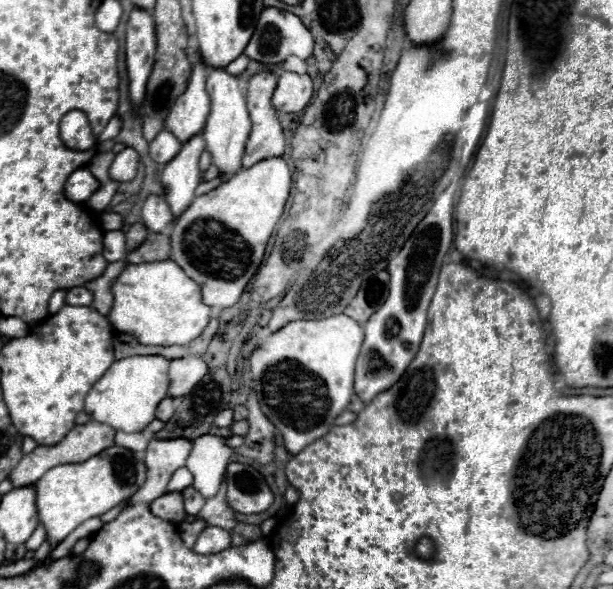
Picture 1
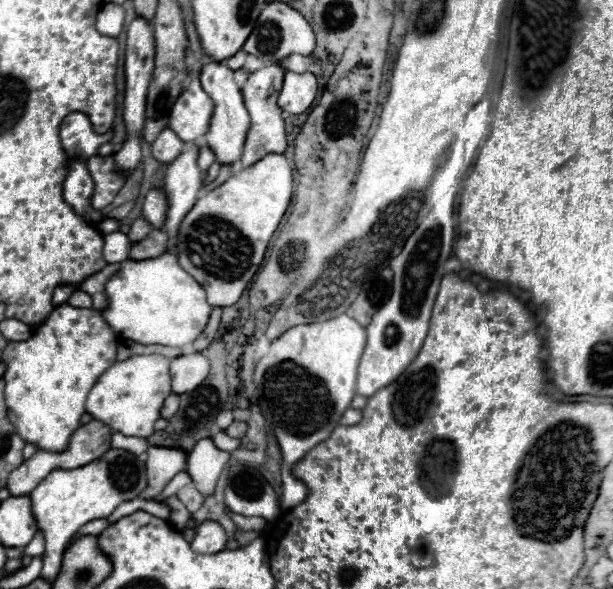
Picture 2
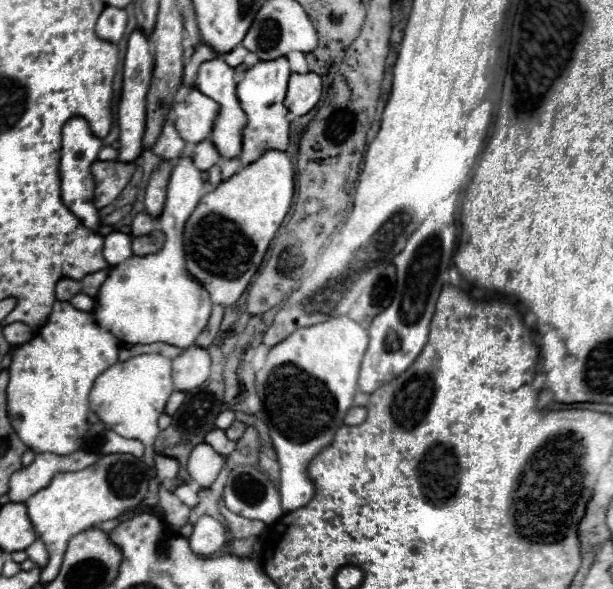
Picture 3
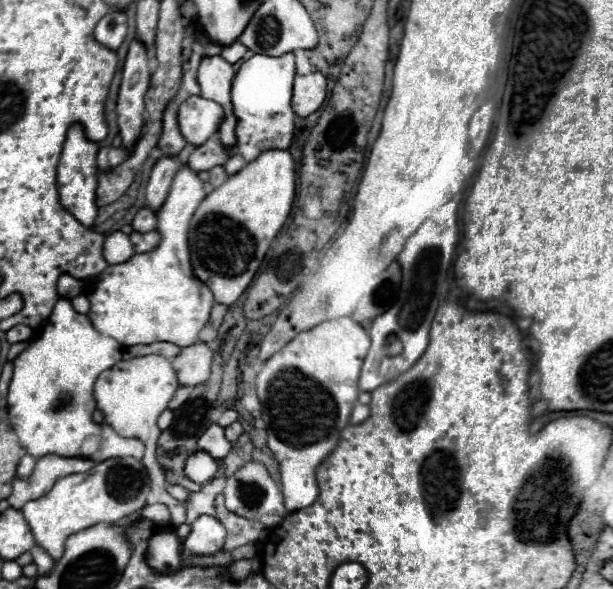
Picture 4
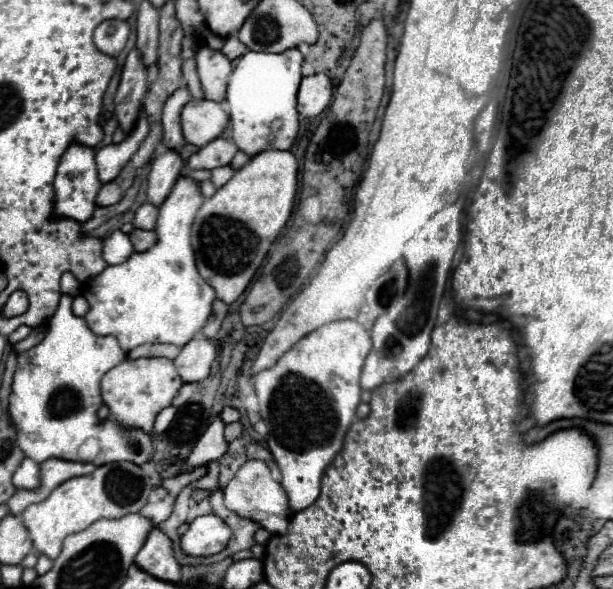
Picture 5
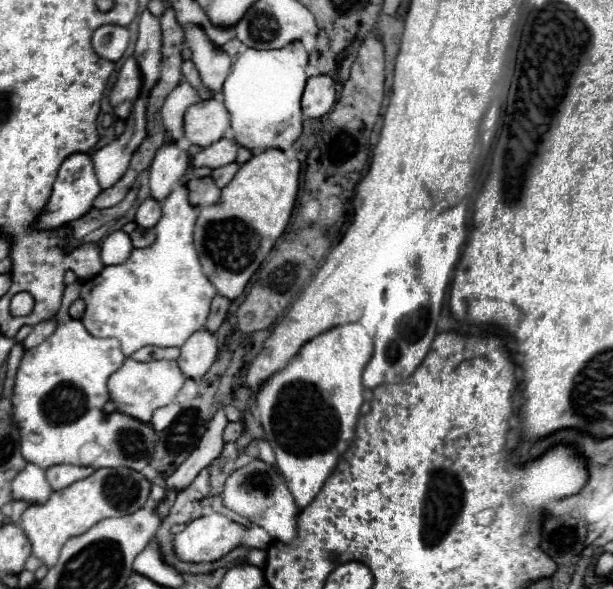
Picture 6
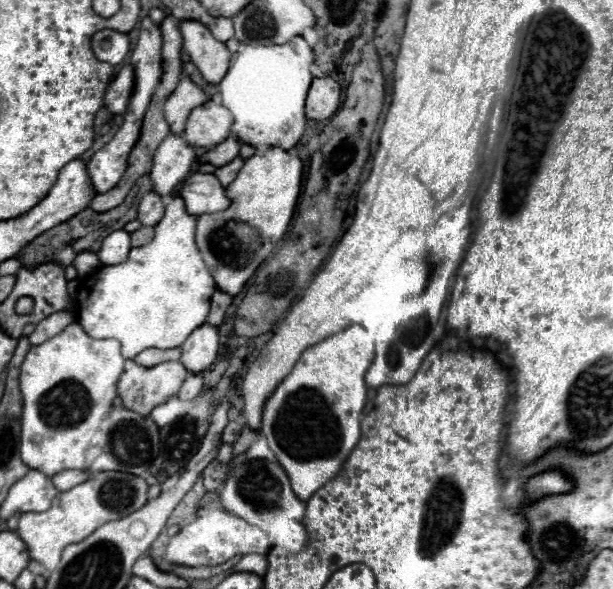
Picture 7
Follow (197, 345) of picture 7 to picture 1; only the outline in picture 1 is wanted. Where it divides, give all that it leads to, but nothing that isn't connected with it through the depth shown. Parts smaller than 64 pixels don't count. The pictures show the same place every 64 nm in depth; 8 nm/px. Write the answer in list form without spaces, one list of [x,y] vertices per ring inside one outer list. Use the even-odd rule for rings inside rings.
[[[184,356],[170,362],[168,370],[168,396],[178,398],[188,394],[208,372],[208,366],[202,356]]]

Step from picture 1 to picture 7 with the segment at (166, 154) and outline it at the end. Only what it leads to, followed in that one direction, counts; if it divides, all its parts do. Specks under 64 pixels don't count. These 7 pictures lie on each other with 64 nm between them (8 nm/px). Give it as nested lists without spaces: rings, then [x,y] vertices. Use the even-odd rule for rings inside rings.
[[[184,76],[180,80],[178,88],[168,96],[168,100],[164,104],[164,116],[170,124],[172,134],[180,136],[184,132],[188,112],[192,112],[192,108],[196,108],[208,100],[210,100],[210,96],[200,86],[196,86],[188,76]]]

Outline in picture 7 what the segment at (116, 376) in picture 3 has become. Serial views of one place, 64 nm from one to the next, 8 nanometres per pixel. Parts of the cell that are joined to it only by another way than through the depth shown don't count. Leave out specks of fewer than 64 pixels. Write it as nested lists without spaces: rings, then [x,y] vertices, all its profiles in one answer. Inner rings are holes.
[[[126,360],[124,372],[118,382],[118,396],[124,400],[124,408],[134,410],[142,416],[148,416],[154,406],[158,406],[158,404],[166,402],[168,398],[172,398],[174,394],[178,394],[180,384],[184,382],[186,376],[188,376],[188,370],[184,368],[182,362],[164,362],[154,368],[142,368],[134,360]]]

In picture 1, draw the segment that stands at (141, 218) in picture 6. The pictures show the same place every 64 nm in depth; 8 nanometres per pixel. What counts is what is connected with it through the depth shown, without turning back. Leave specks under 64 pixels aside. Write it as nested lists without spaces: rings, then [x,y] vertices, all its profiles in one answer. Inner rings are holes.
[[[136,222],[130,226],[130,230],[126,232],[126,242],[128,242],[128,250],[134,250],[140,246],[140,242],[144,242],[148,236],[148,228],[142,222]]]

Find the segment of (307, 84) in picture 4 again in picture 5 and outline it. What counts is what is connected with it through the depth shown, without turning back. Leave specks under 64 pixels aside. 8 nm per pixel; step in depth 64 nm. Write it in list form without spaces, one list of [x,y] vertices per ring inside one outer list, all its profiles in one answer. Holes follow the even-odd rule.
[[[326,74],[304,76],[298,90],[298,112],[304,118],[322,114],[332,102],[332,82]]]

